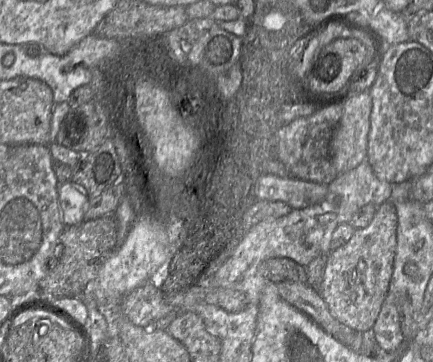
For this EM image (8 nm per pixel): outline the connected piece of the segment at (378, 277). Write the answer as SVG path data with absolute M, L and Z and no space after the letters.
M389 200L378 206L368 226L355 229L347 243L327 256L319 295L332 316L350 329L366 332L375 323L392 276L396 229L397 215Z

